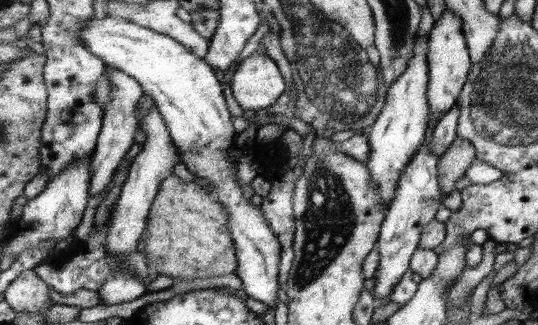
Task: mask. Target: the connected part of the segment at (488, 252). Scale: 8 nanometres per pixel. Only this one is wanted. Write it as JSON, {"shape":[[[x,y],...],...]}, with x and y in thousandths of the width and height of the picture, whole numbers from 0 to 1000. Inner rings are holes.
{"shape":[[[909,735],[896,751],[898,800],[879,825],[864,825],[864,834],[836,880],[836,905],[833,905],[833,945],[838,938],[855,938],[875,911],[885,880],[894,871],[918,825],[920,785],[918,766],[924,745]]]}

